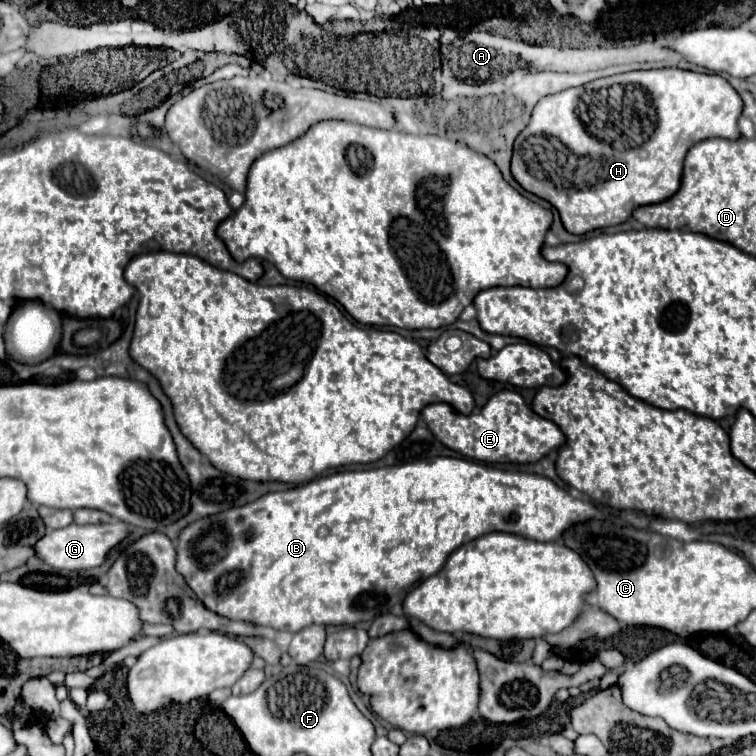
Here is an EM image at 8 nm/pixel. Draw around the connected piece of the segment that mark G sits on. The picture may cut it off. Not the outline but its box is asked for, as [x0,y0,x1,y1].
[35,522,129,570]

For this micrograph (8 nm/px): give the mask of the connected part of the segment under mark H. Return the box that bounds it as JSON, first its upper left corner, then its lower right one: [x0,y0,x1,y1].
[511,68,741,234]

